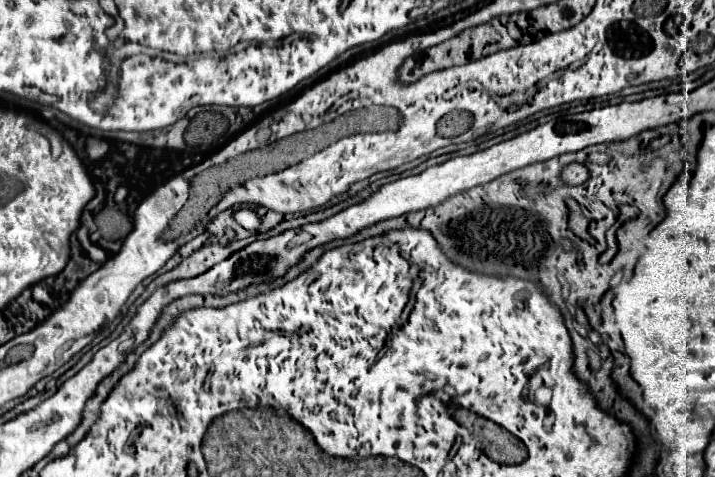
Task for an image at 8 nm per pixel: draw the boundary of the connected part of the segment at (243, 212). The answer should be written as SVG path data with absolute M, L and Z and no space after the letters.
M251 207L237 209L237 211L233 213L233 219L235 219L243 229L247 229L247 231L251 231L251 233L261 227L261 217L259 217L259 213L257 213L255 209L251 209Z

